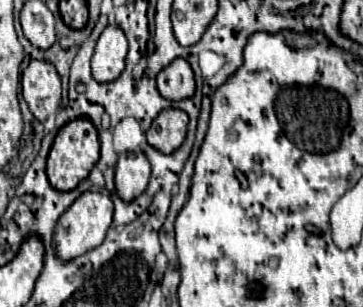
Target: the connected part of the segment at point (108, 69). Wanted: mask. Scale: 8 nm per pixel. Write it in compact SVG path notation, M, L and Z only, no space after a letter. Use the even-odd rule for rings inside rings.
M109 25L95 47L95 55L91 59L91 71L95 81L111 83L115 81L125 67L127 57L127 39L115 25Z

